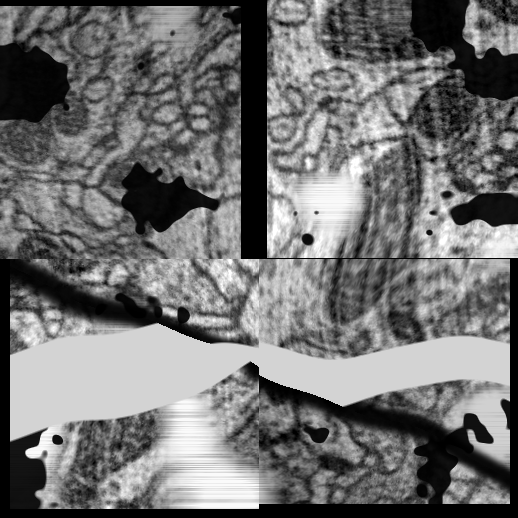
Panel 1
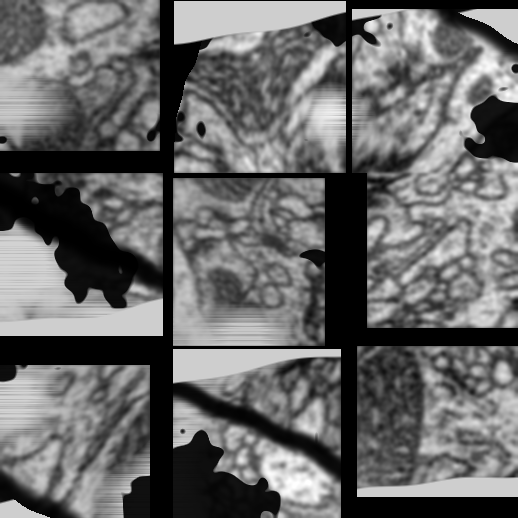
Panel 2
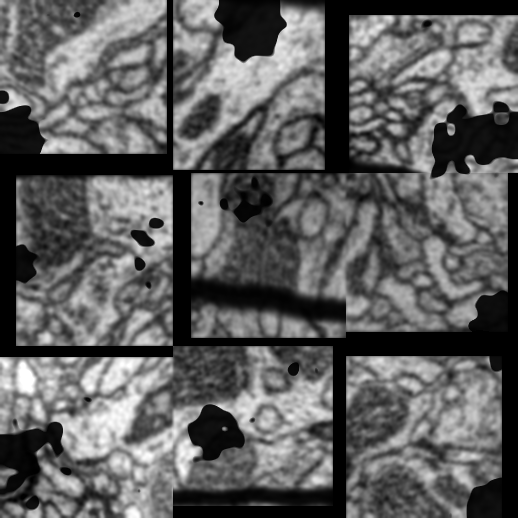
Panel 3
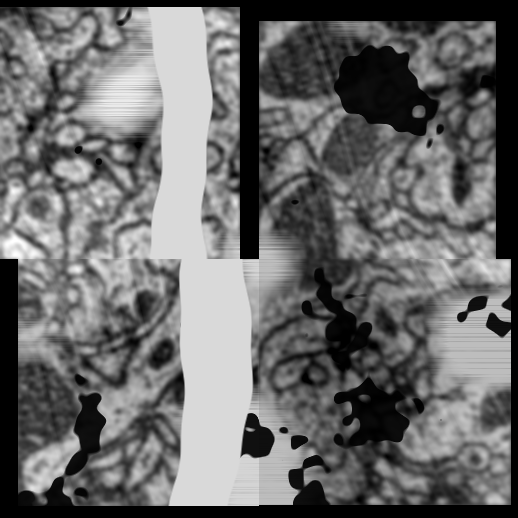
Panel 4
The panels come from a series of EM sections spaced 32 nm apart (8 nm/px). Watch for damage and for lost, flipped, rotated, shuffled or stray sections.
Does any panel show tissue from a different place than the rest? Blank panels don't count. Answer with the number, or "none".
none

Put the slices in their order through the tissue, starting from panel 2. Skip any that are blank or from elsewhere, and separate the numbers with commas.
2, 4, 3, 1

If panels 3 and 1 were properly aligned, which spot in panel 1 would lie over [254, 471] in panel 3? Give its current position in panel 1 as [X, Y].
[474, 110]

